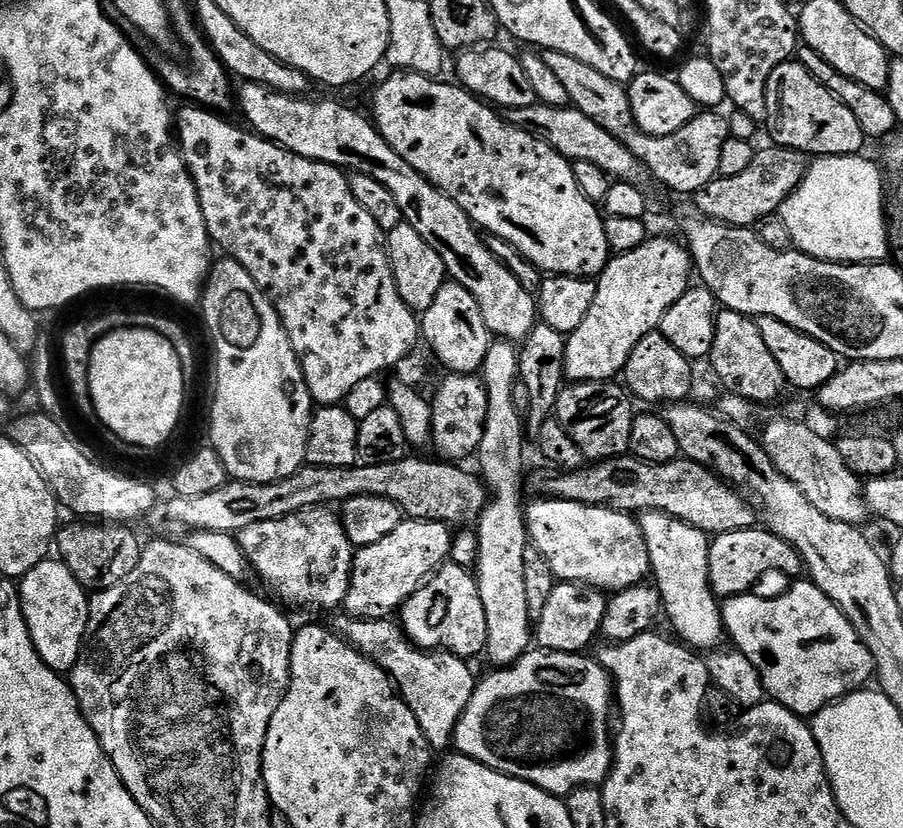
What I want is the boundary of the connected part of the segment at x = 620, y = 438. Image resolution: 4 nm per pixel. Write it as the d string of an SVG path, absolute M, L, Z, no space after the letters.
M586 380L569 383L558 394L554 419L578 442L578 450L592 462L619 458L628 452L634 400L619 383Z

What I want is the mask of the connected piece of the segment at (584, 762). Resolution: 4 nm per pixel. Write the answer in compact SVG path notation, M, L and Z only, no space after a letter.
M529 650L524 653L521 660L507 666L497 667L489 671L482 680L479 681L462 714L462 718L456 727L456 738L454 748L461 756L469 756L471 760L482 762L488 768L493 768L495 772L501 772L507 776L513 776L519 780L530 782L538 786L544 792L549 792L551 796L567 797L569 792L575 788L586 788L589 786L603 785L608 778L608 773L612 771L614 759L614 744L610 739L610 728L608 732L608 715L614 712L614 685L608 671L600 665L599 659L588 657L588 654L577 654L574 652L546 652L543 650Z

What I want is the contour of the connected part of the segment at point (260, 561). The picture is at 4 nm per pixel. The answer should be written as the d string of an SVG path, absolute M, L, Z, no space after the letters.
M331 507L309 508L306 512L274 518L270 522L254 522L238 534L242 554L257 577L261 576L288 604L309 604L312 608L337 608L344 603L350 590L350 574L354 545L344 529L344 521Z

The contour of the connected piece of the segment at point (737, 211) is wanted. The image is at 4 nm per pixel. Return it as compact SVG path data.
M767 146L757 151L754 162L742 174L720 176L712 180L701 192L695 193L695 207L704 216L719 220L722 224L732 224L736 228L752 228L762 218L774 216L786 202L786 198L802 182L808 173L809 157L803 152L789 148Z

